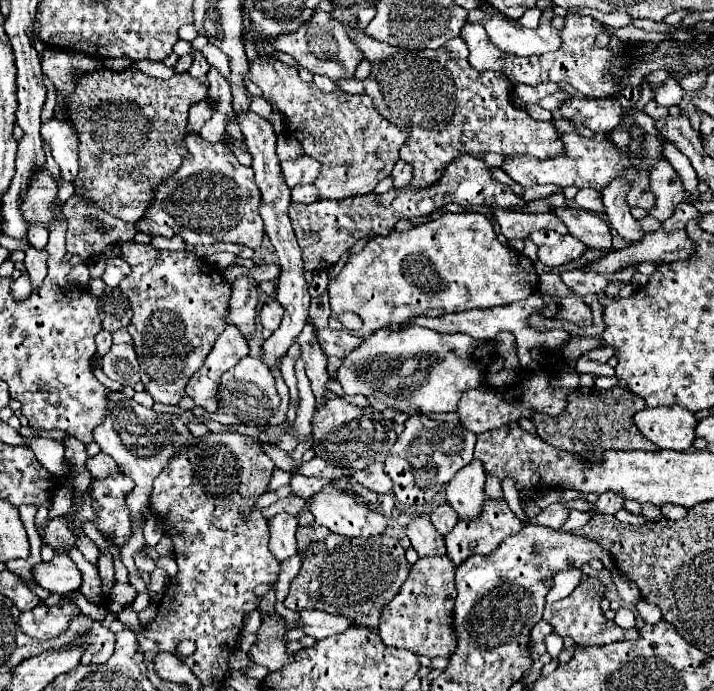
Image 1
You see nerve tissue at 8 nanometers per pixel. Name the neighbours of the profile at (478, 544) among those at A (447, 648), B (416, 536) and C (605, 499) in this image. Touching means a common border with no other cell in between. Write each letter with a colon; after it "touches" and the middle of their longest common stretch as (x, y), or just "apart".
A: touches (449, 559)
B: touches (445, 544)
C: apart

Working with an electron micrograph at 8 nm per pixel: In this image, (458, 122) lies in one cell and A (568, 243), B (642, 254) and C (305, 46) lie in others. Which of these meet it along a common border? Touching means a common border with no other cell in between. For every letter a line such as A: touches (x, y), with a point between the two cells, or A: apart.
A: apart
B: apart
C: touches (352, 40)

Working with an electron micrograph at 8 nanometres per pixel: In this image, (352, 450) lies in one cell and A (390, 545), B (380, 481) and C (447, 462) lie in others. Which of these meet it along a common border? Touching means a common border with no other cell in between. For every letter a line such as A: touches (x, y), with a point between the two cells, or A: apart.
A: apart
B: touches (368, 464)
C: touches (390, 449)

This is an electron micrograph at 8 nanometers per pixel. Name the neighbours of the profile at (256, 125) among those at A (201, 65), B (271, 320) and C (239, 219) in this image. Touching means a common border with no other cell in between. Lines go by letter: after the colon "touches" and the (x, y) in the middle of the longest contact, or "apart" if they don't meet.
A: apart
B: touches (282, 316)
C: touches (260, 200)

